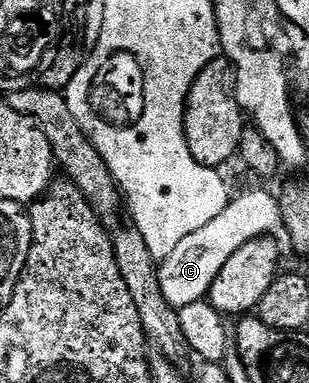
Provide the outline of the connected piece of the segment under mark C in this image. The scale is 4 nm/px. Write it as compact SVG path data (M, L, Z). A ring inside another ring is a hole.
M251 189L239 198L228 200L225 211L213 219L213 223L205 223L201 231L193 231L186 239L181 239L173 251L159 265L159 282L165 294L165 303L181 310L189 304L197 303L206 298L207 292L213 287L213 279L221 275L221 267L233 259L233 254L241 251L245 243L258 237L274 234L275 228L281 225L278 200L270 197L263 189Z

